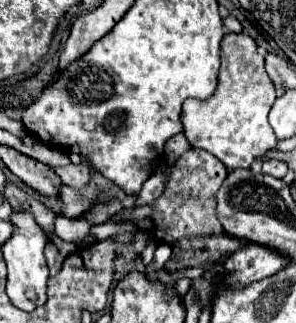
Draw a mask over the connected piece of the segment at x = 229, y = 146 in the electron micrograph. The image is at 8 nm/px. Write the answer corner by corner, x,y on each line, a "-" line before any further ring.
227,33
221,41
221,69
215,93
209,99
187,99
183,103
181,123
191,147
215,155
227,169
251,167
253,159
275,149
277,137
269,127
267,115
275,101
275,87
265,73
263,57
249,35

